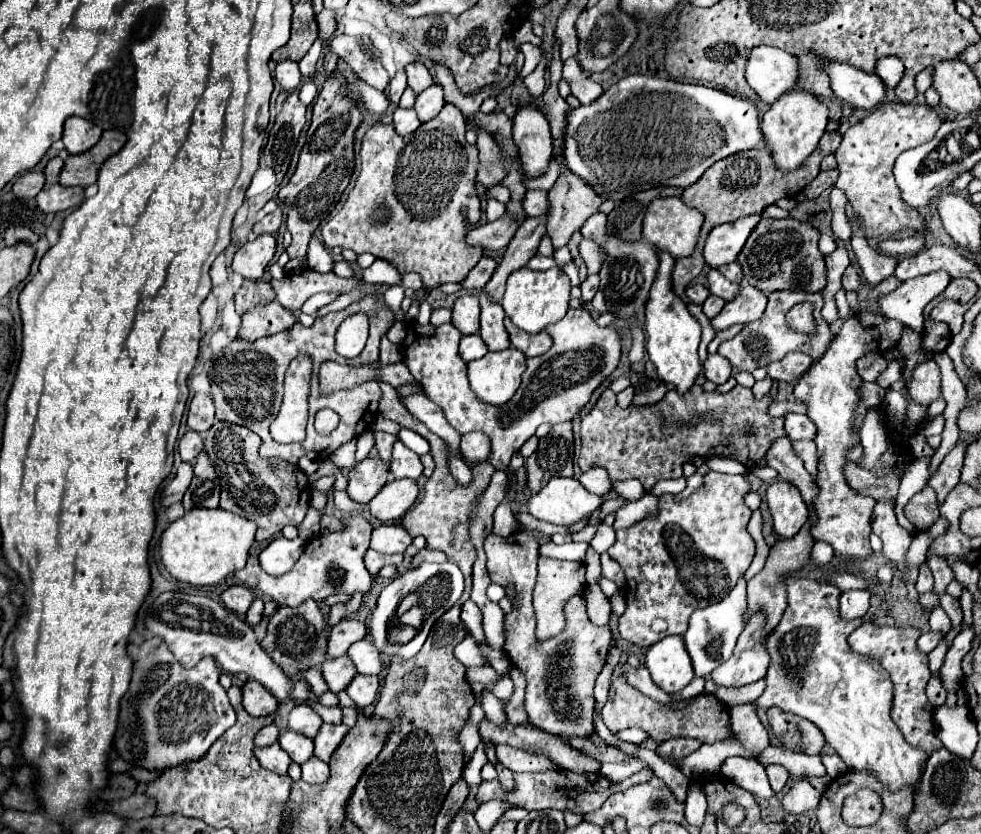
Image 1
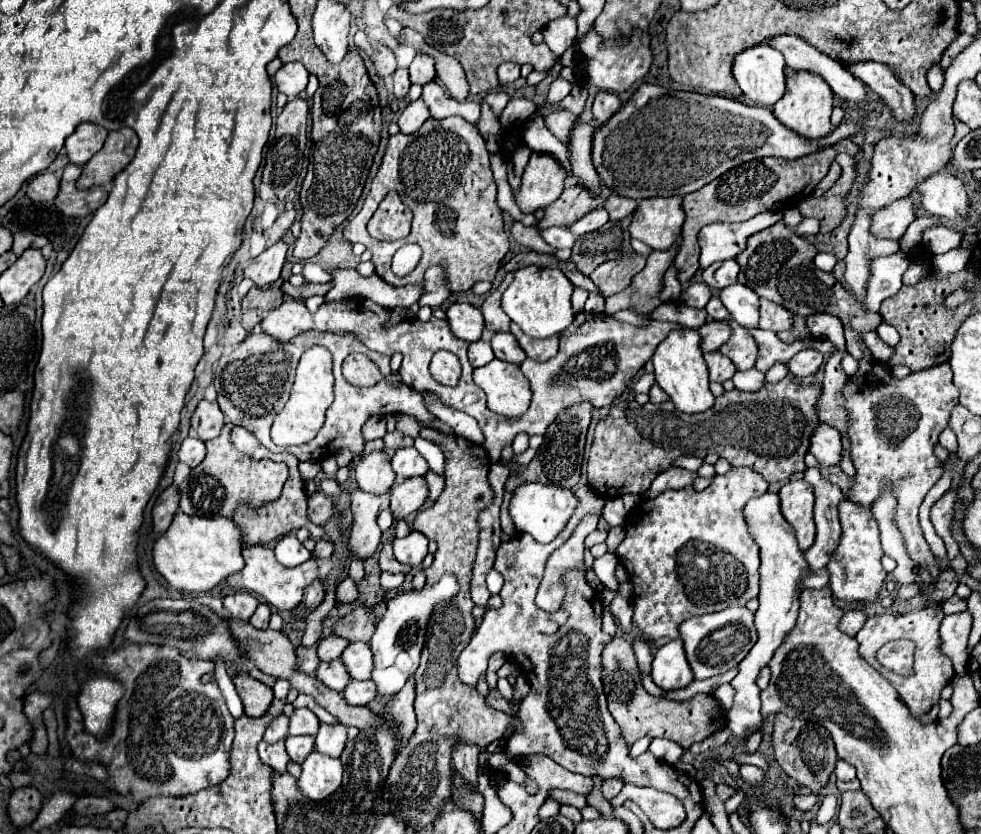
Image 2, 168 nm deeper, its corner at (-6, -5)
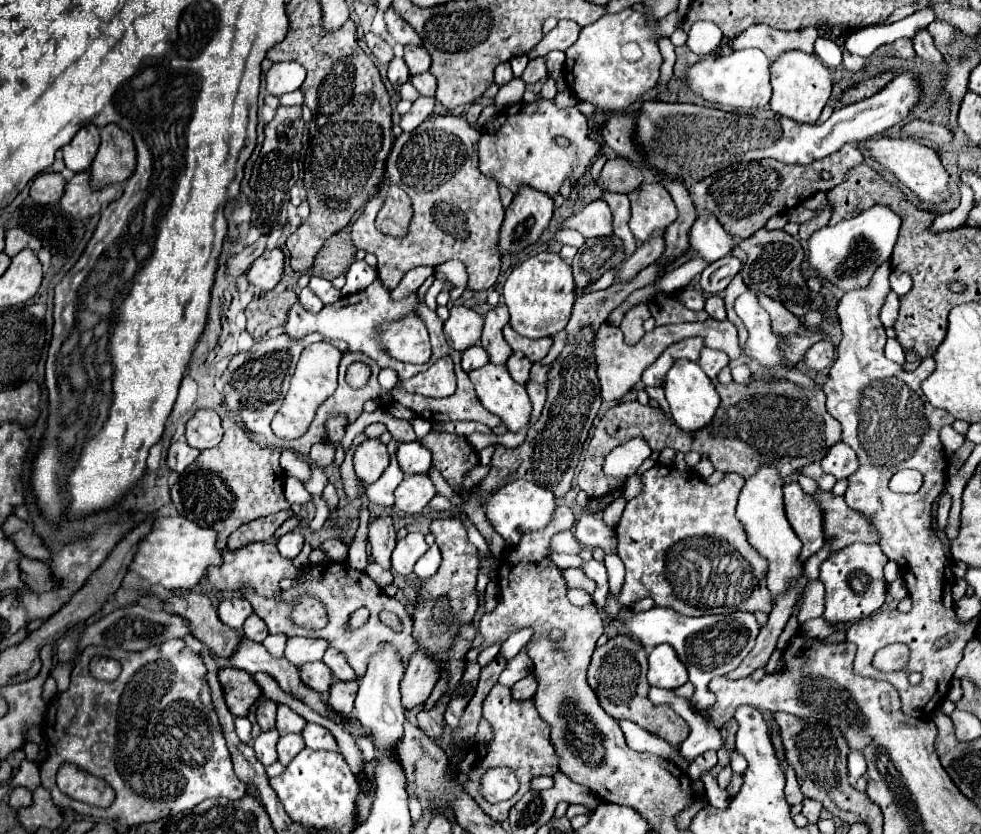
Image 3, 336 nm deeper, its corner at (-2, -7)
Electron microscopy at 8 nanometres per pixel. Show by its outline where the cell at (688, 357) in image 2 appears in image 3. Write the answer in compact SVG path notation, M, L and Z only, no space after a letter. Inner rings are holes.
M675 360L665 376L663 390L665 390L665 398L669 402L673 420L685 432L697 430L697 428L703 428L705 424L709 424L719 406L719 394L715 392L715 386L711 384L711 380L707 378L707 374L701 370L701 366L697 362Z

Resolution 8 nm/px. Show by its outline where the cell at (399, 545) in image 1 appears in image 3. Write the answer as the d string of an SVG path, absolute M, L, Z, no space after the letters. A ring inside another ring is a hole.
M409 532L403 540L397 542L395 550L393 550L393 572L397 574L411 574L415 562L427 552L427 544L423 534L417 532Z

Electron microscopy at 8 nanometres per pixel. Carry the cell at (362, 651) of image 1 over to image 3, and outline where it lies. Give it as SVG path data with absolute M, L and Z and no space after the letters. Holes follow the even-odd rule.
M329 648L329 650L325 652L323 662L331 668L331 672L333 672L333 676L335 676L337 680L345 680L345 682L349 682L349 680L357 680L355 670L349 666L349 662L345 660L345 656L339 654L335 648Z

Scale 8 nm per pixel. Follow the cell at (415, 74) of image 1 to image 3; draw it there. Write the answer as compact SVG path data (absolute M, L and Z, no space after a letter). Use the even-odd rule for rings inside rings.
M405 46L405 64L411 76L423 74L431 66L431 58L423 46Z

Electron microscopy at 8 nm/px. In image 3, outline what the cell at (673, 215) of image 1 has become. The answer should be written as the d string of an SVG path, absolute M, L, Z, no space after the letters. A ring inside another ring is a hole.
M641 184L629 194L631 220L629 228L639 242L647 242L655 230L665 230L677 220L673 198L661 184Z

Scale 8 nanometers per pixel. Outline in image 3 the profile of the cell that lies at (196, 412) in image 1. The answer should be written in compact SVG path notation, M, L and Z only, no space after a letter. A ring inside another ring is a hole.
M207 408L197 410L195 416L187 422L185 436L187 436L187 442L199 450L217 446L223 436L219 414L215 410L207 410Z

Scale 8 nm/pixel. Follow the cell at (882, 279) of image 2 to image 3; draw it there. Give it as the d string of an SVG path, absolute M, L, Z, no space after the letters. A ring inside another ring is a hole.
M891 290L891 292L887 294L883 306L881 306L881 316L879 316L879 320L881 320L881 324L883 324L885 328L891 328L891 326L895 324L897 310L899 310L899 296Z

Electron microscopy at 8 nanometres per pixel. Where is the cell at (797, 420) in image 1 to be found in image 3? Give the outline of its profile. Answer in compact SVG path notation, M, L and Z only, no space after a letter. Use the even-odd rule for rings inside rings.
M843 442L833 444L829 448L829 452L825 454L825 458L821 460L823 472L833 474L835 478L849 478L857 470L857 466L859 466L859 462L857 462L855 452Z

